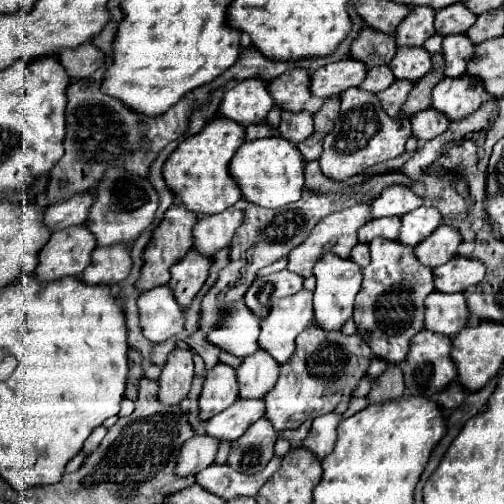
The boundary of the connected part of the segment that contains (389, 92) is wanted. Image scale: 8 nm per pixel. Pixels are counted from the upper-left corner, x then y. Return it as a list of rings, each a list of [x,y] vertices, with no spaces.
[[[396,80],[390,88],[386,88],[384,92],[378,92],[378,100],[382,102],[382,108],[384,108],[384,112],[388,112],[388,116],[396,118],[400,114],[400,108],[402,108],[404,100],[408,98],[412,86],[414,84],[408,80]]]

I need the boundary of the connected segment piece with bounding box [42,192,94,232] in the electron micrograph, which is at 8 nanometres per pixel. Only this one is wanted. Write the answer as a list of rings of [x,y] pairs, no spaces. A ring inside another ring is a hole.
[[[92,192],[76,194],[62,204],[48,206],[42,222],[50,228],[50,232],[64,230],[64,228],[70,228],[70,226],[76,226],[76,224],[84,224],[86,216],[88,216],[88,208],[90,208],[92,202],[94,202]]]

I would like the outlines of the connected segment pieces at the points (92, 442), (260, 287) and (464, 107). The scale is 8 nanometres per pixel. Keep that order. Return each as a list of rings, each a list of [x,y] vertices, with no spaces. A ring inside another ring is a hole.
[[[104,426],[96,428],[96,430],[88,436],[88,440],[84,442],[84,450],[82,450],[82,452],[84,452],[86,456],[88,456],[88,454],[92,454],[92,452],[100,446],[100,442],[102,442],[102,438],[104,438],[104,436],[106,436],[106,428],[104,428]]]
[[[280,270],[280,272],[268,274],[268,276],[260,276],[250,284],[250,288],[244,296],[244,302],[258,318],[264,318],[266,308],[270,308],[268,304],[272,304],[274,300],[280,300],[284,296],[300,292],[302,282],[304,282],[304,278],[296,276],[290,270]]]
[[[468,74],[460,78],[442,78],[432,90],[432,110],[444,114],[450,122],[462,120],[480,108],[484,92],[480,78]]]

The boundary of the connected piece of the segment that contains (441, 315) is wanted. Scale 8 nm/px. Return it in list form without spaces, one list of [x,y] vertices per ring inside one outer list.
[[[432,292],[424,300],[424,328],[452,336],[466,326],[468,306],[464,294],[440,294]]]

